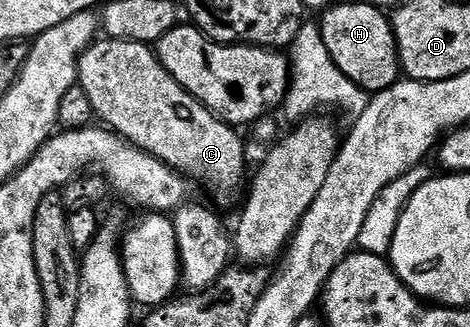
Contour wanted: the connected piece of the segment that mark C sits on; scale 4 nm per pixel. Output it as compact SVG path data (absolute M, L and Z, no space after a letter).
M97 39L80 57L78 74L79 88L84 89L92 104L92 112L113 133L129 141L144 153L154 155L177 173L193 182L208 185L212 193L220 197L232 197L240 188L245 188L244 172L248 169L248 157L244 154L244 141L233 126L216 117L198 99L194 99L166 71L160 58L149 46L137 41L114 41Z

